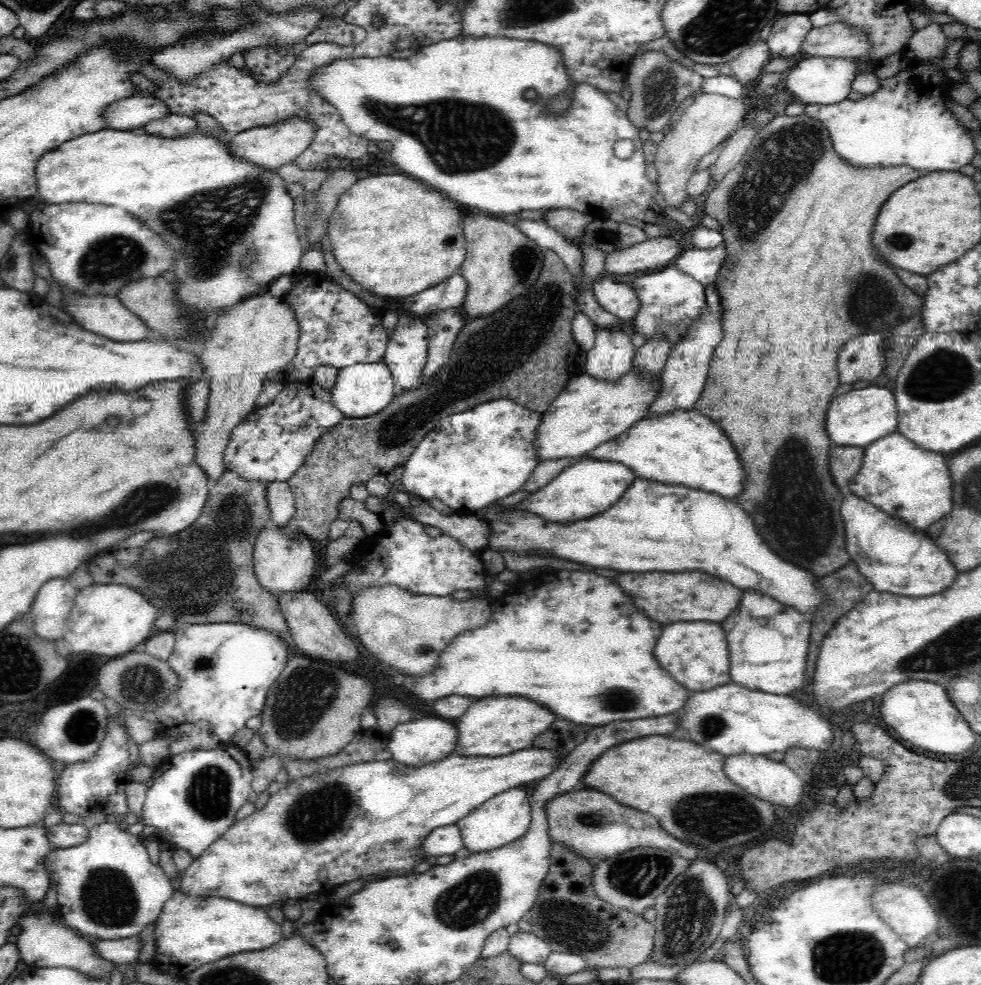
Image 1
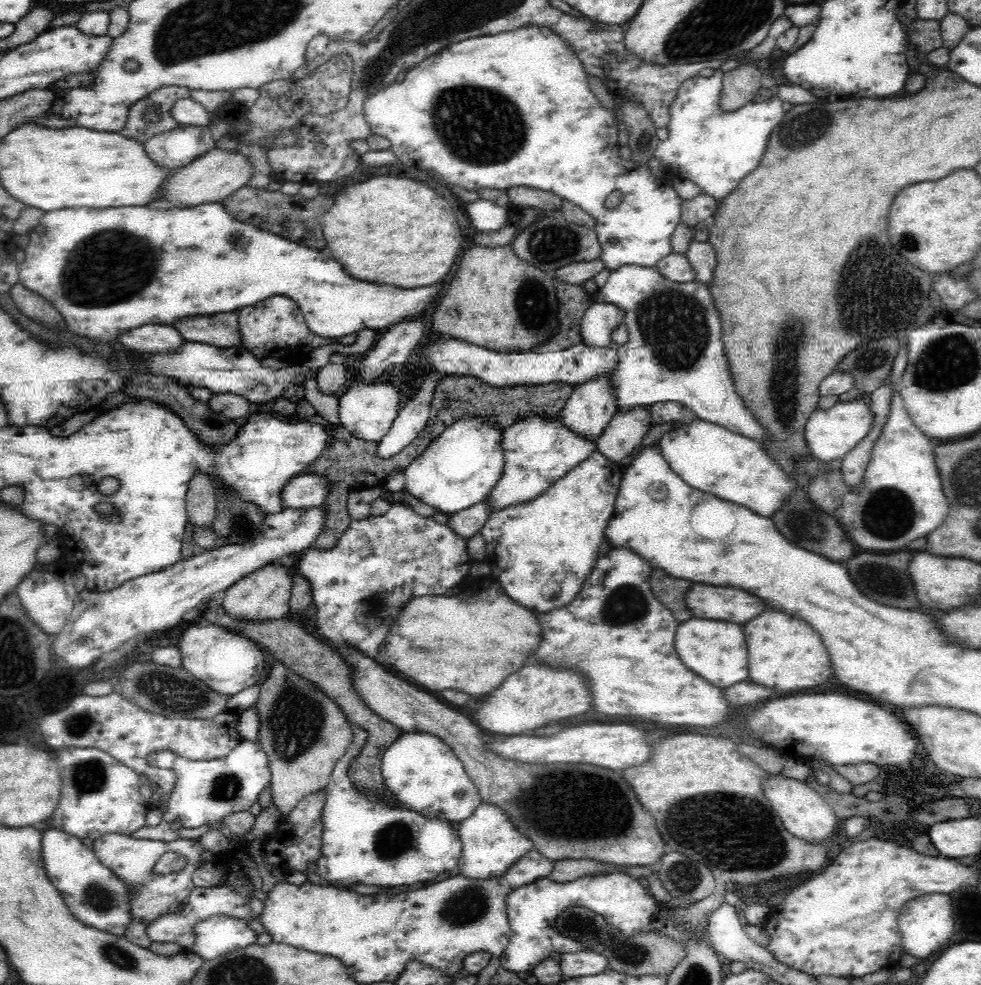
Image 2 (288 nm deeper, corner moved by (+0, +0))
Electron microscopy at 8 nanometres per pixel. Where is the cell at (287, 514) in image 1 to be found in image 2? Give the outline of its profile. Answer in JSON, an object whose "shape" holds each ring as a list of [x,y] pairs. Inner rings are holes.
{"shape":[[[302,474],[298,478],[292,478],[280,496],[280,504],[284,510],[288,508],[318,508],[322,506],[326,494],[330,490],[330,484],[326,478],[314,476],[314,474]]]}

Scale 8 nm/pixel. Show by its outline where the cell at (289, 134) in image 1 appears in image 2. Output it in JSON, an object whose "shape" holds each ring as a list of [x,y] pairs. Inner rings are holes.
{"shape":[[[210,150],[204,156],[200,156],[198,160],[194,160],[192,164],[180,168],[180,170],[172,170],[172,174],[168,176],[168,180],[162,186],[162,200],[172,204],[174,208],[192,208],[192,206],[200,206],[200,204],[216,204],[216,202],[224,202],[230,194],[234,194],[236,190],[244,188],[248,184],[248,180],[252,178],[252,166],[250,162],[240,154],[240,152],[226,152],[226,150]]]}

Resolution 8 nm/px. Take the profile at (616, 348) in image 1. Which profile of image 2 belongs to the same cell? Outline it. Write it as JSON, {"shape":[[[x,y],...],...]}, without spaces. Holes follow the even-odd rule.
{"shape":[[[602,374],[574,386],[572,396],[560,412],[560,420],[578,436],[598,440],[616,412],[618,406],[612,392],[612,374]]]}

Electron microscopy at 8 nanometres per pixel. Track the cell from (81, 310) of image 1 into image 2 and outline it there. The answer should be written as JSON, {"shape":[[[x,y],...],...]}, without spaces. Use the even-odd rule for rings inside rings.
{"shape":[[[146,324],[128,330],[126,334],[120,336],[120,348],[132,350],[132,352],[148,352],[148,354],[158,354],[158,352],[172,352],[178,350],[186,340],[180,336],[176,328],[170,326],[160,326],[160,324]]]}

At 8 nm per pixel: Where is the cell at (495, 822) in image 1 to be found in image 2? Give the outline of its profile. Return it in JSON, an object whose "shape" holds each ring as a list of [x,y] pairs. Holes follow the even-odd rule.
{"shape":[[[484,802],[480,804],[480,808],[476,808],[472,816],[462,820],[456,830],[462,840],[462,858],[458,862],[456,874],[464,876],[466,880],[498,880],[516,866],[514,862],[518,862],[534,848],[534,842],[520,834],[514,824],[510,824],[508,816],[500,812],[500,808]]]}

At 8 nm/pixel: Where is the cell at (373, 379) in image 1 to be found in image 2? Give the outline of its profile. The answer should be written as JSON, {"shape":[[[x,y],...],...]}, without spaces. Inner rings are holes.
{"shape":[[[354,382],[348,390],[340,394],[340,424],[360,440],[382,442],[382,438],[390,432],[398,414],[400,414],[400,396],[396,388],[390,384],[384,384],[384,382],[356,384]]]}

